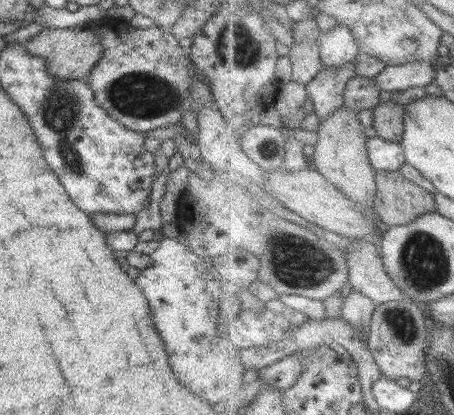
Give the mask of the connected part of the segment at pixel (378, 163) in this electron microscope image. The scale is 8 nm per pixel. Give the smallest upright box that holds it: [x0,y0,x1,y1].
[368,136,407,171]

